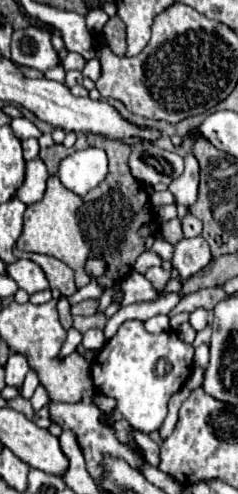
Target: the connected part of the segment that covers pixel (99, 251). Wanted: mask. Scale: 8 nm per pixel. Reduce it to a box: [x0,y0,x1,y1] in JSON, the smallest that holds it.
[16,133,160,289]

